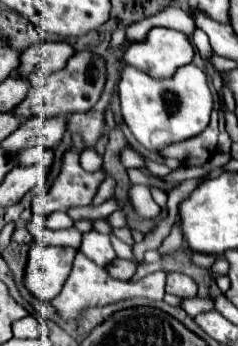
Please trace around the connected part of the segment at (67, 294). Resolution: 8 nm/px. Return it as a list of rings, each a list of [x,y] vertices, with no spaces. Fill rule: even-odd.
[[[81,252],[77,254],[75,262],[73,262],[73,272],[69,276],[69,280],[65,282],[61,294],[51,302],[51,306],[65,318],[65,320],[77,320],[81,310],[85,306],[103,306],[121,298],[133,298],[133,296],[145,296],[145,298],[155,298],[161,300],[165,294],[165,272],[153,272],[147,274],[145,278],[133,282],[133,280],[115,280],[111,278],[101,266],[97,266],[95,262],[89,262],[89,258],[85,258]]]

